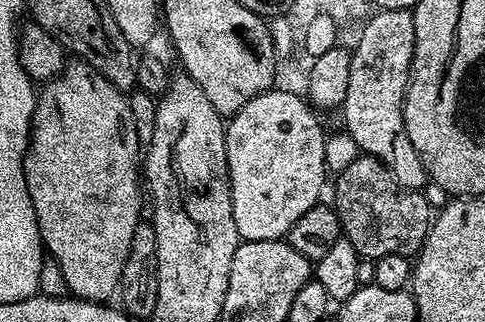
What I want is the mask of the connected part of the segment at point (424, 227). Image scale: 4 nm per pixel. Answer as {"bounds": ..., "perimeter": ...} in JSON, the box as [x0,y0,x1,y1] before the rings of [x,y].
{"bounds":[333,155,433,257],"perimeter":[[[366,155],[357,156],[353,163],[339,171],[333,186],[333,208],[339,217],[342,236],[353,243],[360,257],[418,254],[433,220],[433,208],[420,190],[401,187],[382,163]]]}

